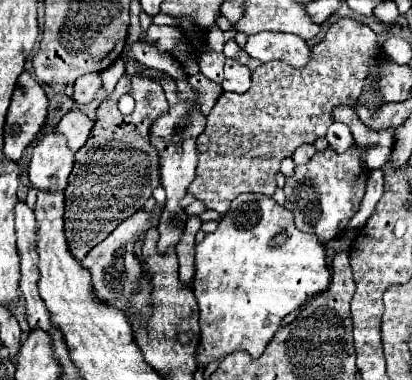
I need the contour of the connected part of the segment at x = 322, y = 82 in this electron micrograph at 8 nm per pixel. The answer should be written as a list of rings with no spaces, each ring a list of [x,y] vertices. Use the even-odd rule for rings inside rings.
[[[346,16],[346,18],[338,18],[338,20],[328,28],[328,32],[326,32],[324,40],[322,40],[320,44],[314,44],[314,46],[310,48],[310,58],[308,58],[306,66],[302,66],[302,68],[294,68],[294,66],[290,66],[290,64],[288,64],[288,62],[284,62],[284,60],[272,60],[272,62],[266,62],[266,64],[258,66],[258,68],[252,72],[252,86],[250,86],[250,90],[248,90],[248,92],[244,92],[244,94],[224,92],[224,94],[218,98],[218,102],[216,102],[216,106],[212,108],[212,112],[206,116],[206,128],[204,128],[204,132],[200,134],[200,138],[196,140],[196,150],[198,150],[196,180],[190,184],[188,192],[190,192],[190,194],[194,194],[198,200],[206,202],[206,208],[216,210],[218,214],[228,212],[228,208],[230,208],[232,200],[234,200],[238,194],[242,194],[242,192],[258,192],[258,194],[272,196],[272,194],[274,194],[274,190],[276,190],[276,178],[274,178],[274,176],[276,176],[276,172],[280,170],[280,160],[282,160],[282,158],[286,158],[286,156],[292,156],[292,154],[294,154],[294,150],[296,150],[300,144],[304,144],[304,142],[314,142],[316,138],[326,136],[328,126],[334,122],[334,120],[332,120],[332,108],[334,108],[334,106],[338,106],[338,104],[348,104],[348,100],[350,100],[350,98],[358,98],[358,96],[362,94],[362,88],[364,88],[364,84],[366,84],[368,76],[372,74],[372,68],[376,66],[376,58],[378,58],[378,56],[380,56],[378,36],[376,36],[376,34],[374,34],[366,24],[362,24],[362,22],[358,22],[358,20],[354,20],[354,18],[348,18],[348,16]]]

